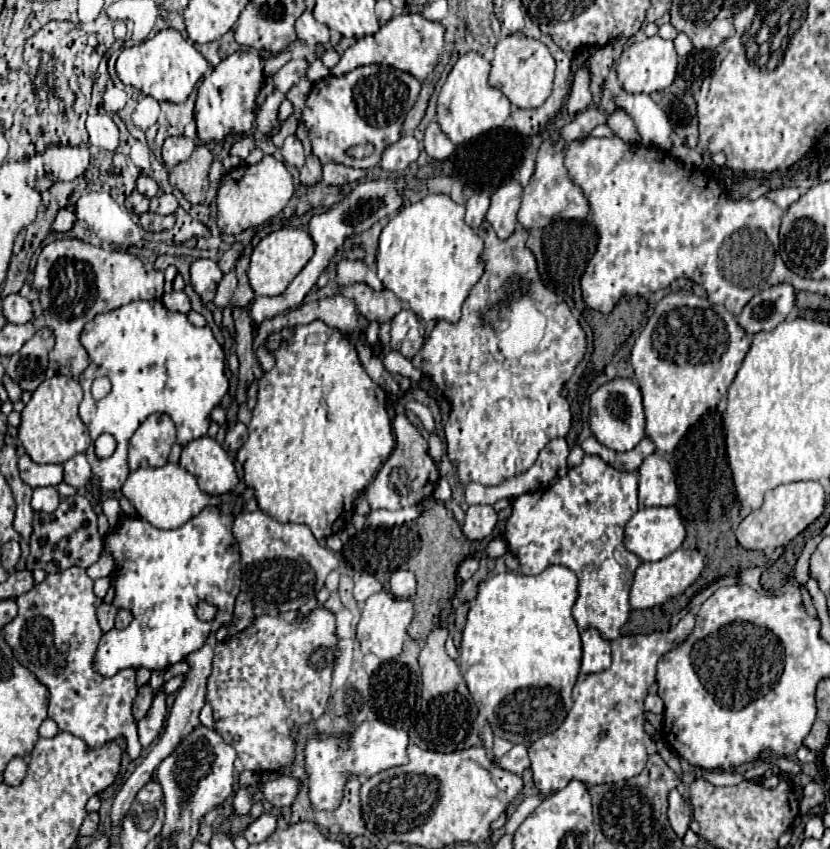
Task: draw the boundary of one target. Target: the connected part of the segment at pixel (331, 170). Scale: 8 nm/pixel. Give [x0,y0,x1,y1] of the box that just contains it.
[324,164,366,186]

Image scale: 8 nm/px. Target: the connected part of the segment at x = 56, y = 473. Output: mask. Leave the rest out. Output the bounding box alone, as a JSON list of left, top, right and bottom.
[18,456,64,488]

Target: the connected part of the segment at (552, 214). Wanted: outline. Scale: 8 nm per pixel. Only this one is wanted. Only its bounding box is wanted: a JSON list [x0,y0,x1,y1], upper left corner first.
[518,138,588,228]

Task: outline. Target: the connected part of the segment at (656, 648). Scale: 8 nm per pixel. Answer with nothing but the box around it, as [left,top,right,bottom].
[528,612,696,792]

